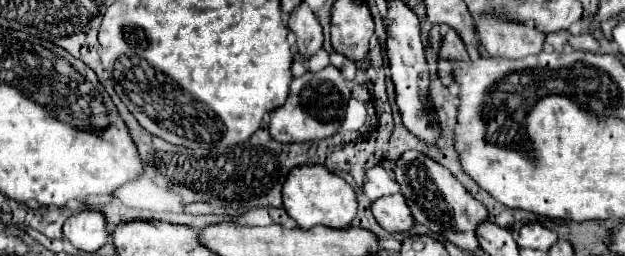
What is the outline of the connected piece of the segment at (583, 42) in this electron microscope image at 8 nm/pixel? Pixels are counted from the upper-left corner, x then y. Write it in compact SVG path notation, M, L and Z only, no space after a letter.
M576 35L576 37L570 37L568 45L572 49L578 49L578 51L590 51L590 53L598 53L598 41L592 37L592 35Z

